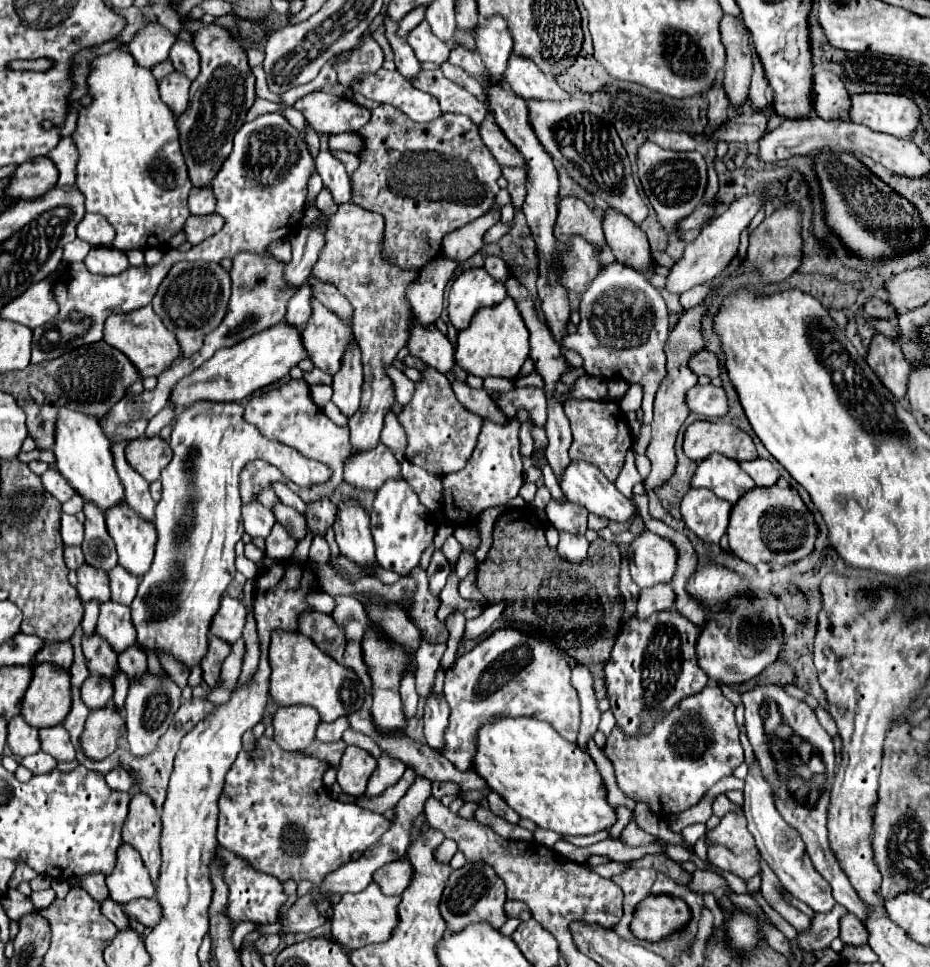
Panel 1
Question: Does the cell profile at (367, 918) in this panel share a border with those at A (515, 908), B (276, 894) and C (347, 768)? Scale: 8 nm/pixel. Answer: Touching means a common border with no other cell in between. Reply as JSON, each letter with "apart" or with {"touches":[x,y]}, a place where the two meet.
{"A":"apart","B":"apart","C":"apart"}

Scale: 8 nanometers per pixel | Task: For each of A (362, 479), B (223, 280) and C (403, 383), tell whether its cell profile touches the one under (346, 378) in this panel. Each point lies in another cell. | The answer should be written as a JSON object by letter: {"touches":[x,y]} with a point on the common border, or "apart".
{"A":"apart","B":"apart","C":"apart"}

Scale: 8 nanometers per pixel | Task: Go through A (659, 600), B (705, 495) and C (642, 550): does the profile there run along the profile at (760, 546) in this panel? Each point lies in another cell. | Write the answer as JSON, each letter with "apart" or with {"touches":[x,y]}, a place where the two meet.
{"A":"apart","B":{"touches":[728,518]},"C":"apart"}

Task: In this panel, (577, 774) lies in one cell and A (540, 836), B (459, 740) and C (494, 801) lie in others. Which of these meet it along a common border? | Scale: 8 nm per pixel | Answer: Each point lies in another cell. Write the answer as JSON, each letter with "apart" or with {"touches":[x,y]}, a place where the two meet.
{"A":{"touches":[551,830]},"B":{"touches":[518,716]},"C":{"touches":[505,802]}}

